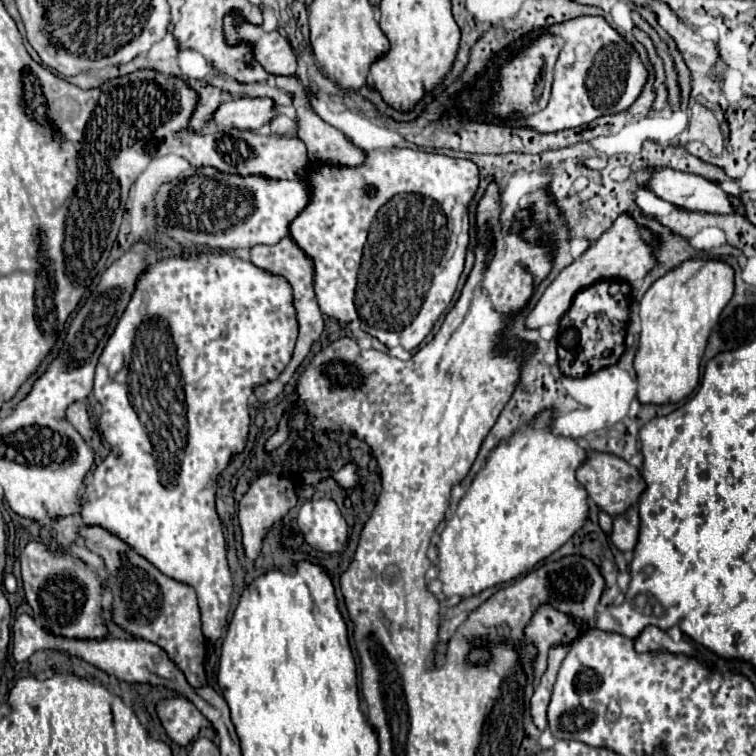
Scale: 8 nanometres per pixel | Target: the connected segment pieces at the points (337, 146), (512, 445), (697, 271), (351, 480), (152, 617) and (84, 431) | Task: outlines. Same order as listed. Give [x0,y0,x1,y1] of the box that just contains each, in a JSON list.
[[275,76,365,166],[437,412,587,600],[633,260,733,404],[335,464,357,492],[77,524,207,688],[65,402,95,442]]

